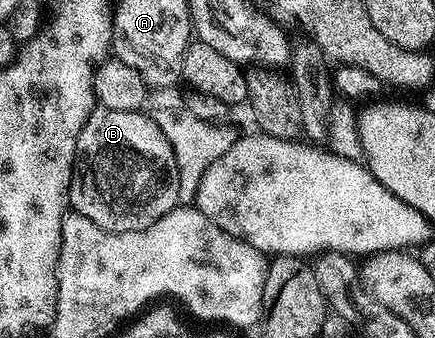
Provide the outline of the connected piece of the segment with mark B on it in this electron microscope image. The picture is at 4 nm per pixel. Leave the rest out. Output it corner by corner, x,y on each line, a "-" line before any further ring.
96,107
92,109
75,148
75,168
71,170
71,190
67,200
74,212
85,215
97,227
110,233
141,231
153,227
157,219
164,217
170,209
180,204
177,159
169,139
157,127
154,116
143,111
113,111

